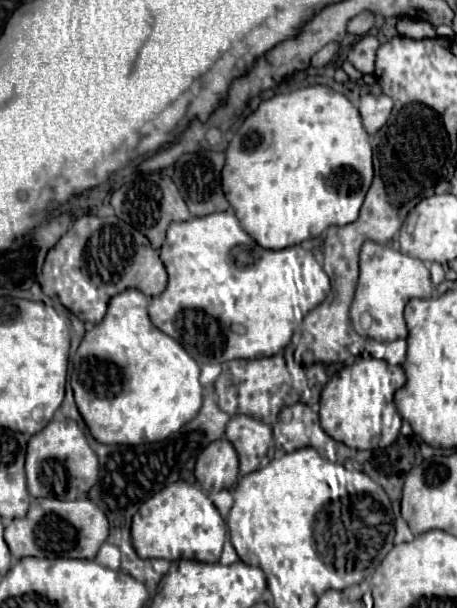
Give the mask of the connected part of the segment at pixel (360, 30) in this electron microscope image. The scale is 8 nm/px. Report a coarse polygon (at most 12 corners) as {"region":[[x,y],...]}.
{"region":[[355,16],[349,34],[363,36],[375,26],[373,16]]}

